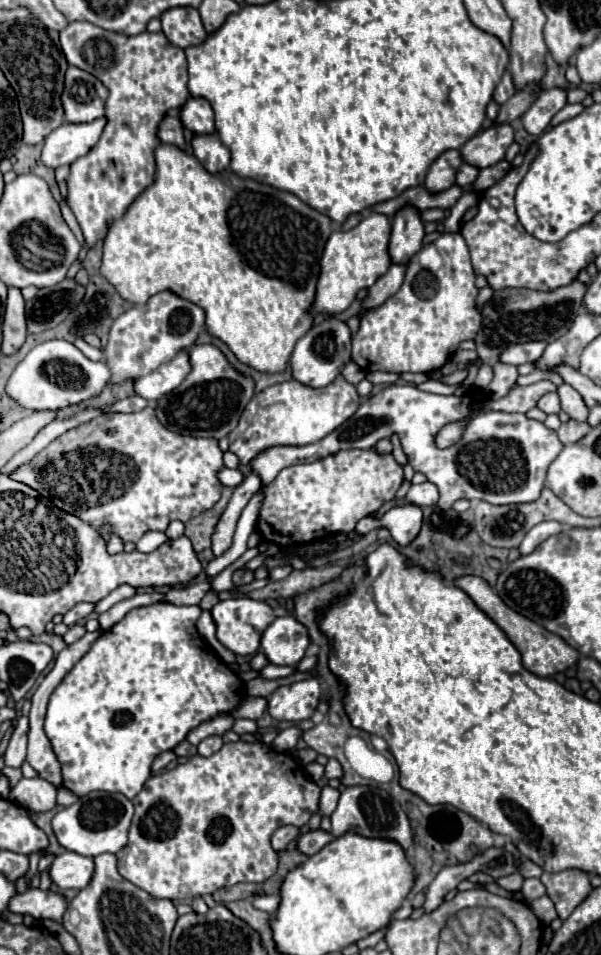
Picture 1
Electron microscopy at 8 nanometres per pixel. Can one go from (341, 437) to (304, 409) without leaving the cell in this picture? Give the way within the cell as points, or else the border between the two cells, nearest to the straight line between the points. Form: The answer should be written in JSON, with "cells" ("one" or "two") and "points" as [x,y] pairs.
{"cells":"two","points":[[306,445],[318,442],[324,436],[328,436],[330,432],[336,430],[338,426],[344,424],[346,420],[349,420],[356,414]]}

